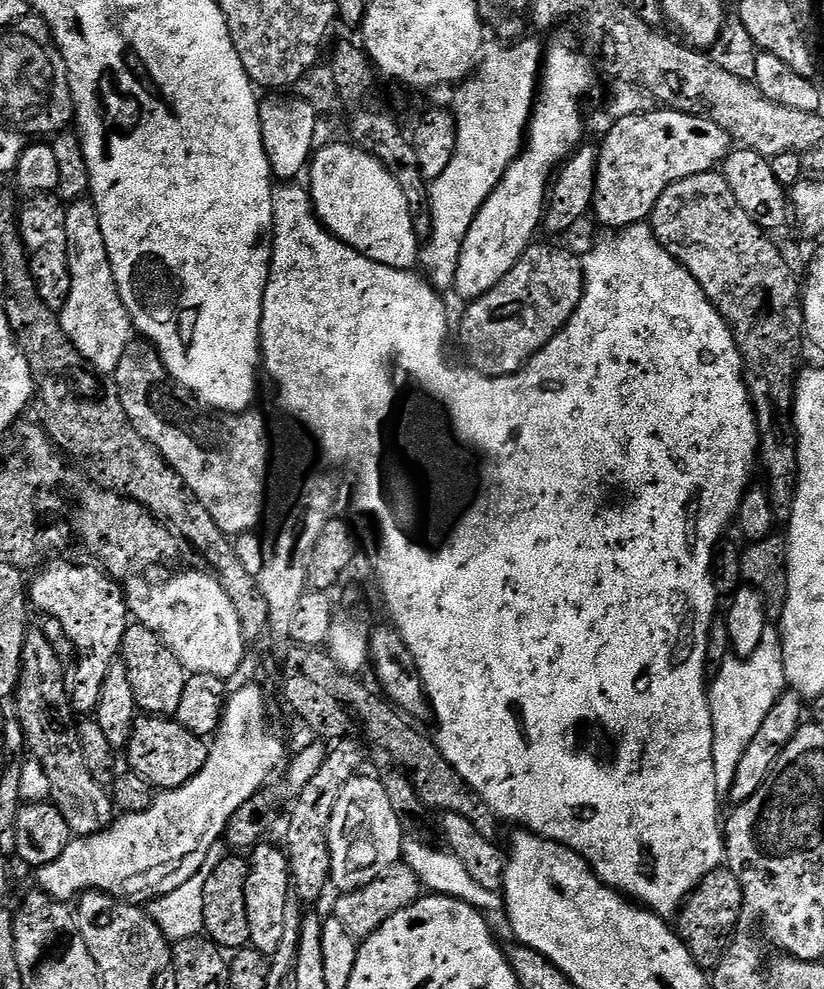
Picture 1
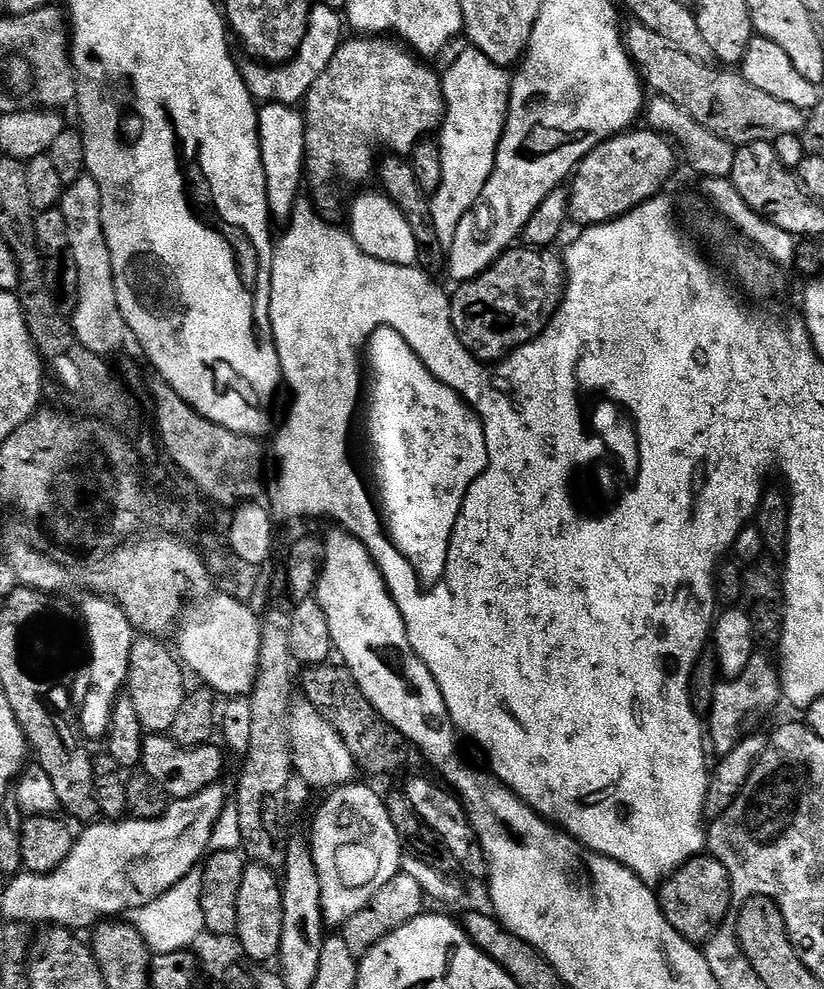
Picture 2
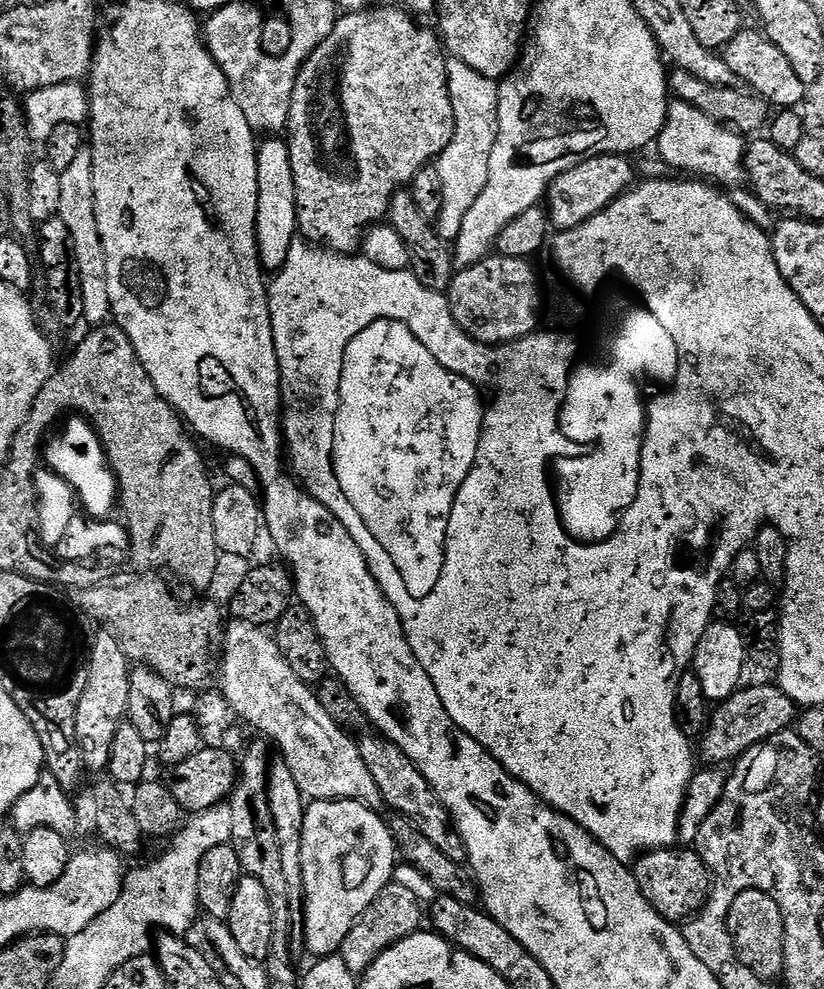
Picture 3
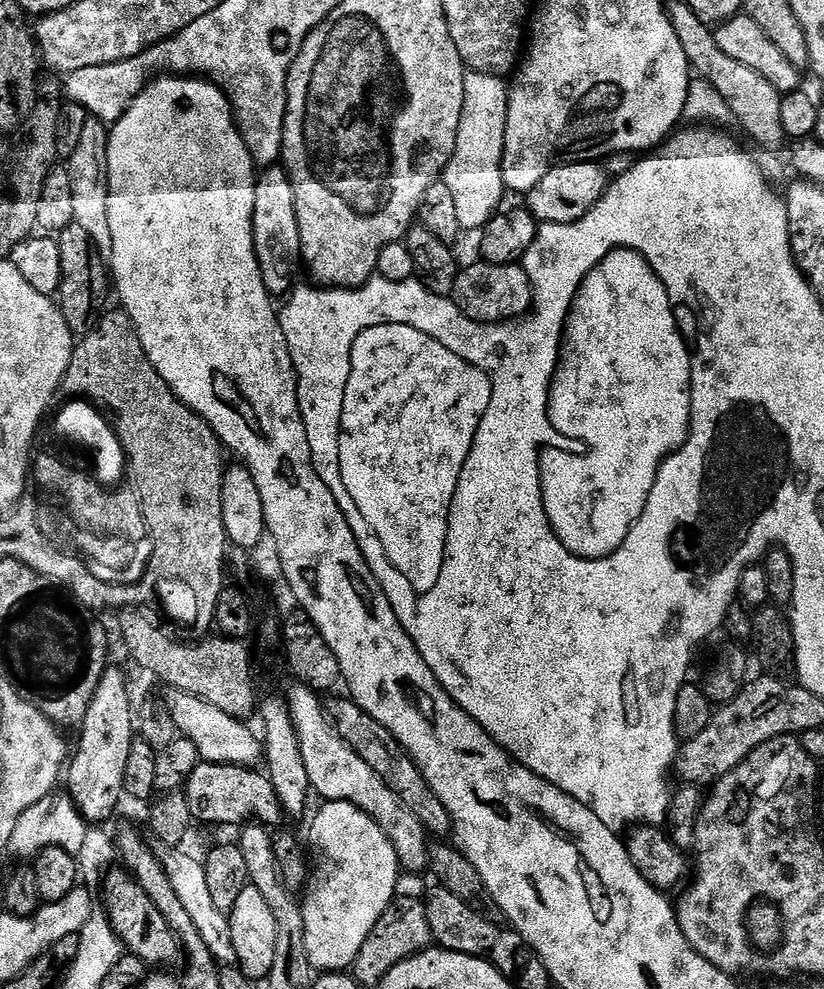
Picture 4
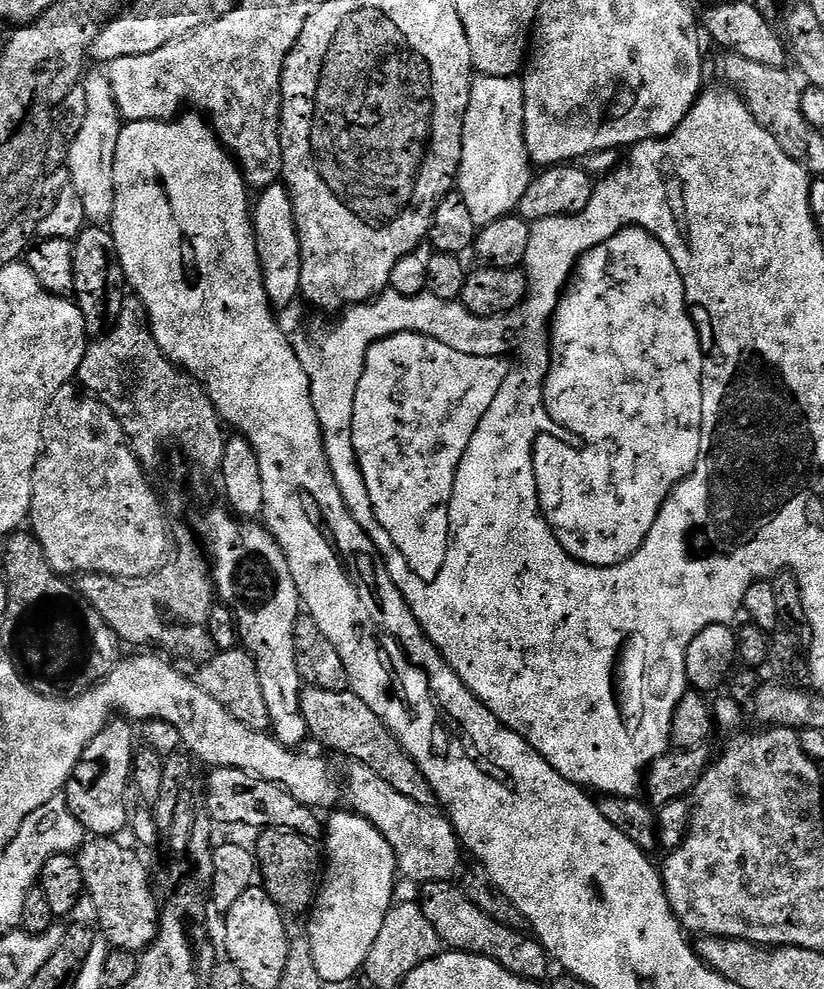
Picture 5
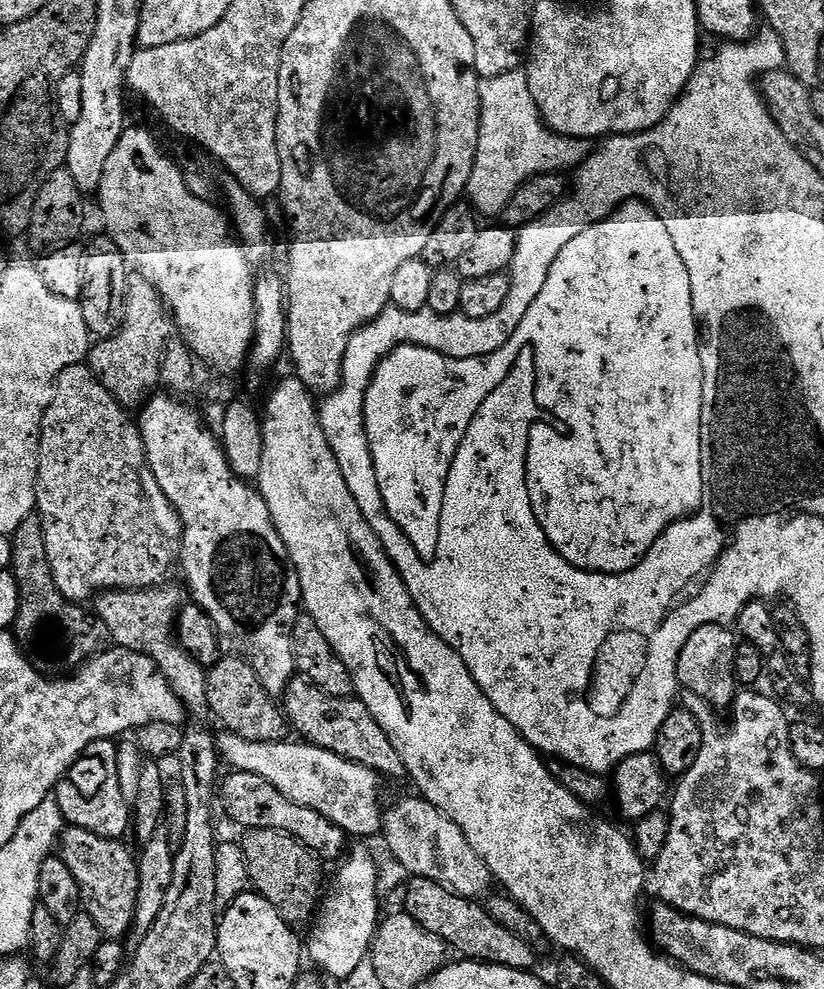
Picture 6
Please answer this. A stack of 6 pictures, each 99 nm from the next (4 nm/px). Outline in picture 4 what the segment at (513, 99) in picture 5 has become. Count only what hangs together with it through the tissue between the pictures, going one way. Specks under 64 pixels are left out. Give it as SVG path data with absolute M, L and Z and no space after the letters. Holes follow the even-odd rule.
M469 71L464 78L464 113L458 132L456 153L446 169L447 191L458 206L461 229L482 230L501 211L506 187L504 184L504 139L508 130L507 83L486 72Z

